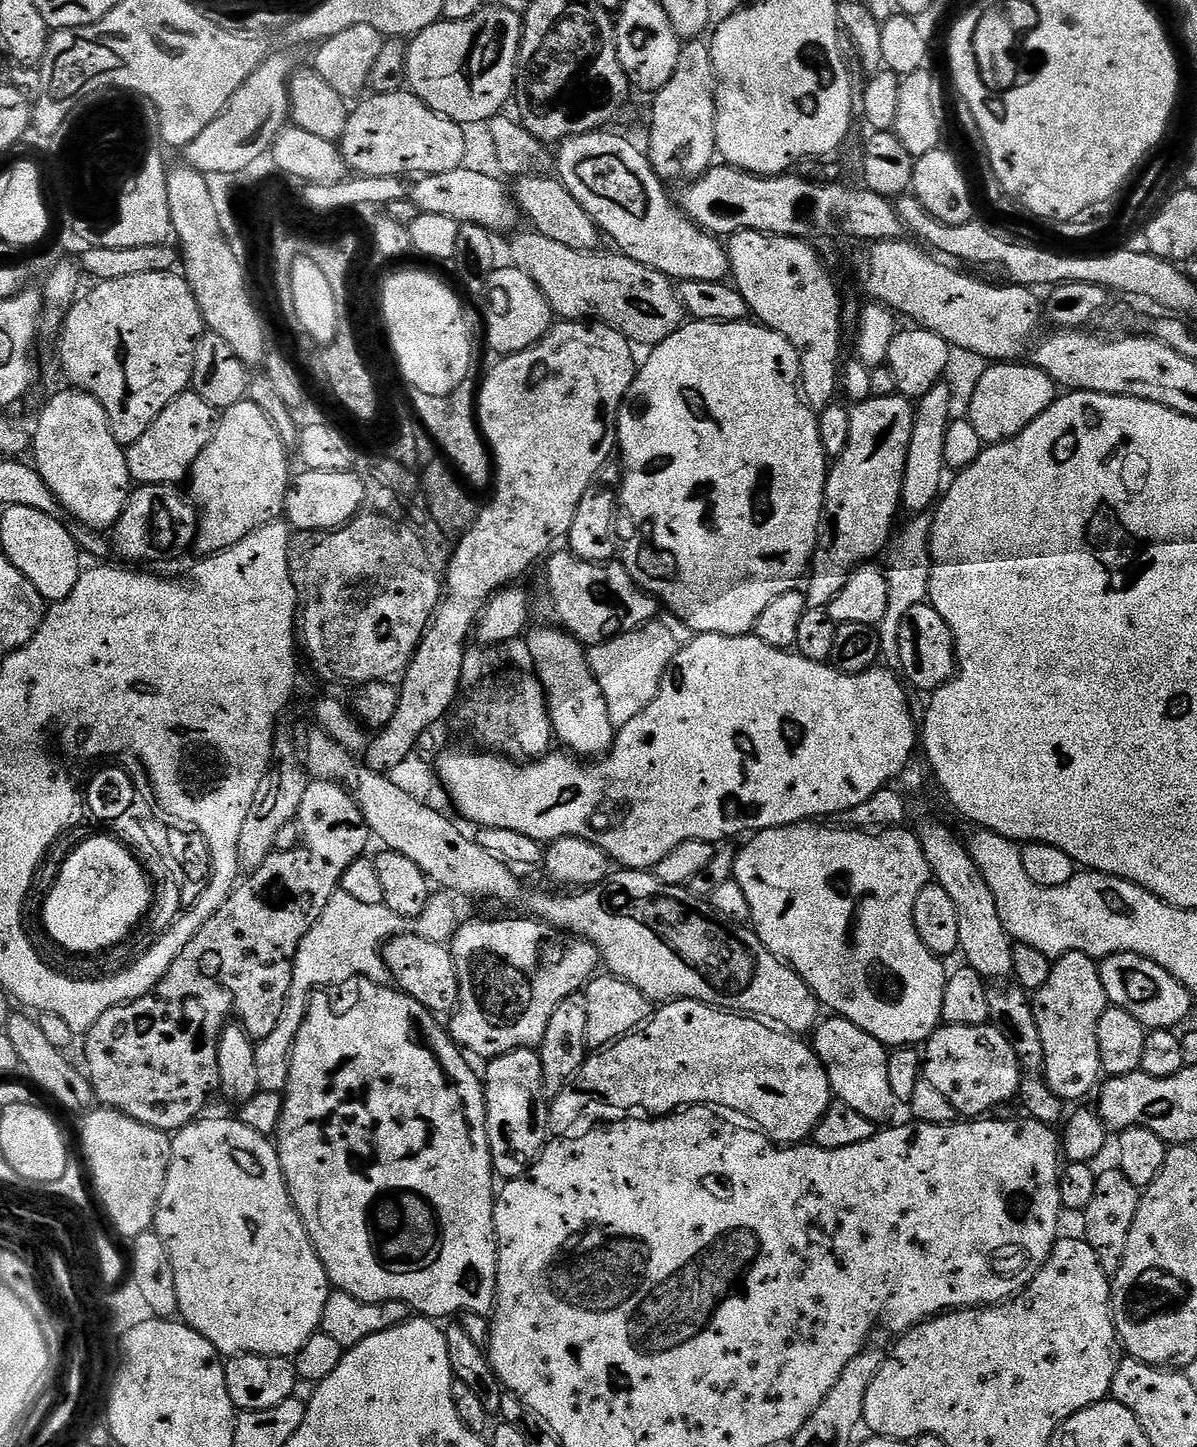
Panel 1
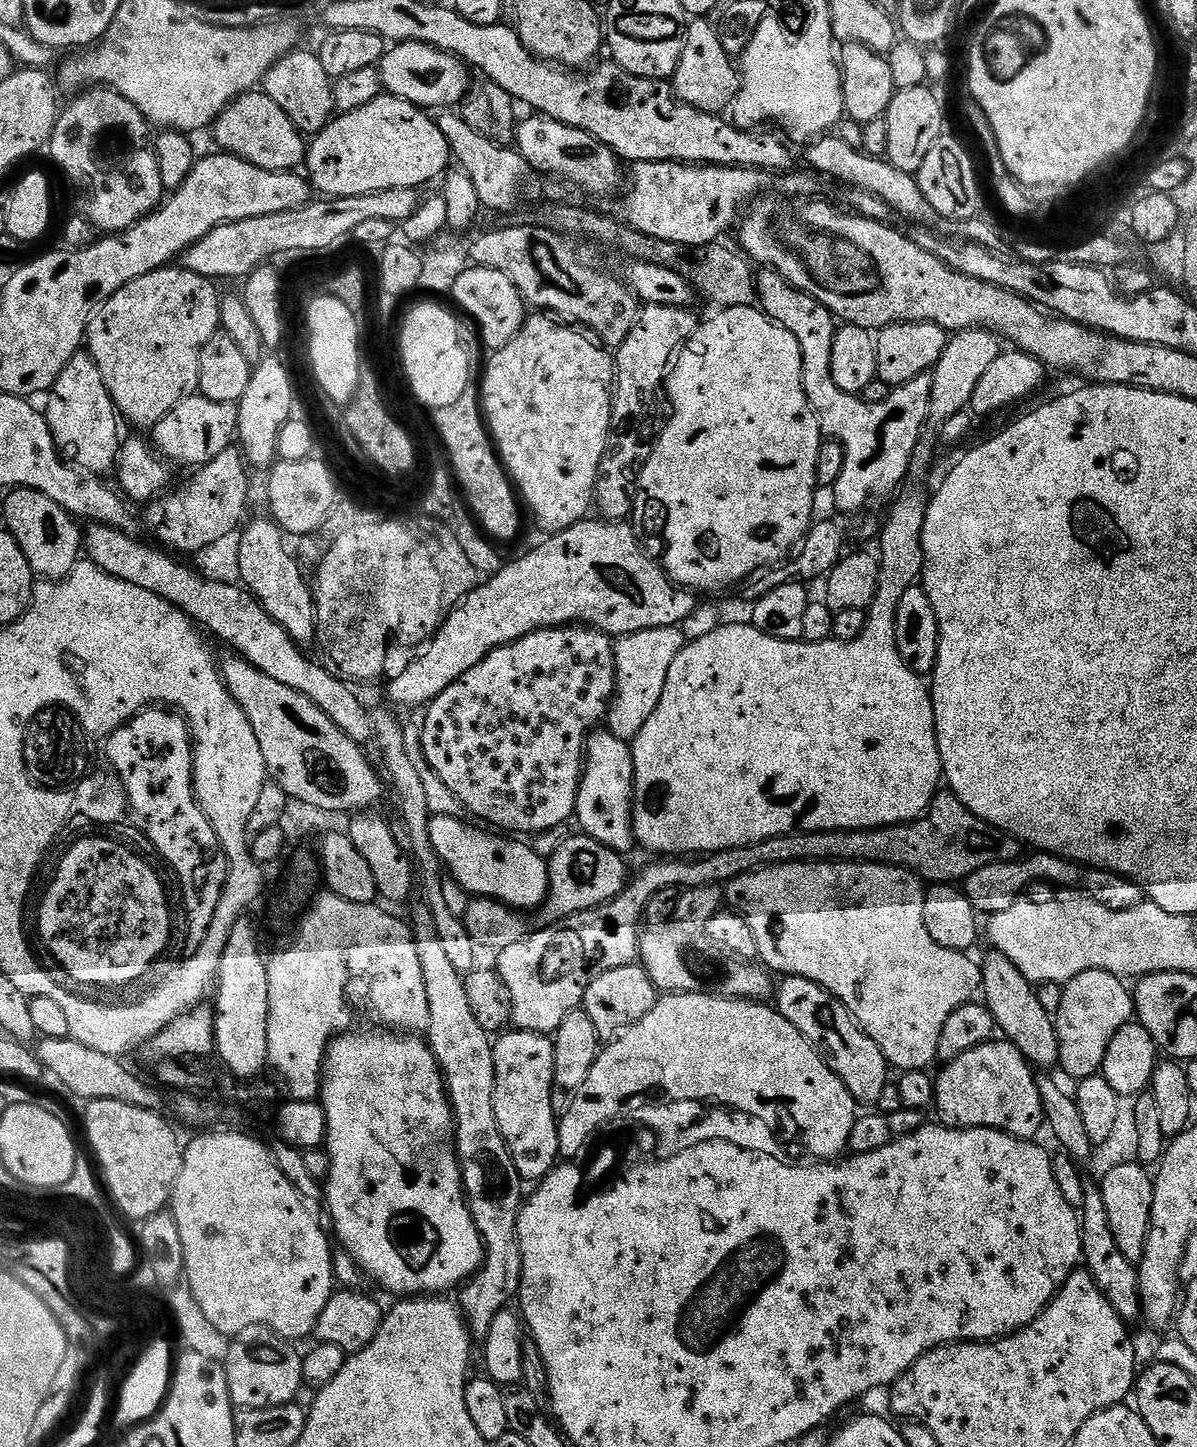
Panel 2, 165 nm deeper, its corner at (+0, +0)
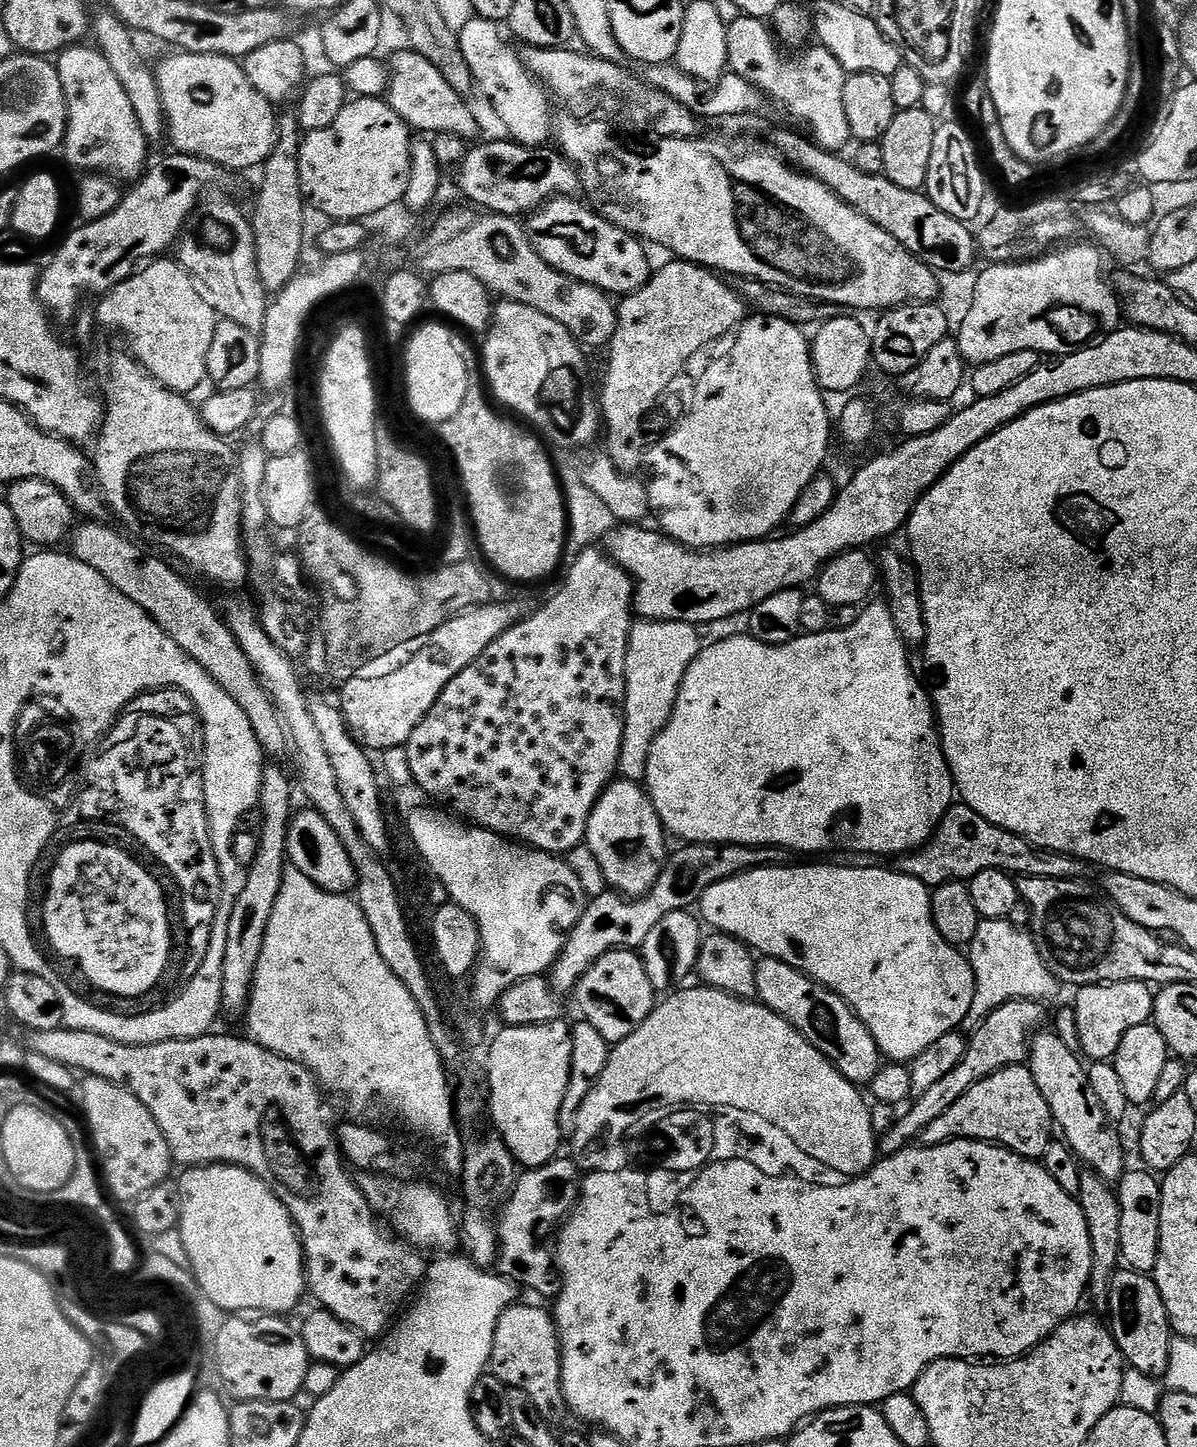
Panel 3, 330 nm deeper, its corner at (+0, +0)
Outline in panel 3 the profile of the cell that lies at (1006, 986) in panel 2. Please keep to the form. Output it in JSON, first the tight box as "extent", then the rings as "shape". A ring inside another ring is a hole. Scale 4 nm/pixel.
{"extent":[1026,1030,1126,1181],"shape":[[[1048,1030],[1041,1034],[1033,1039],[1026,1067],[1031,1070],[1038,1090],[1042,1090],[1046,1106],[1050,1106],[1050,1114],[1059,1135],[1085,1169],[1095,1172],[1103,1180],[1119,1181],[1126,1171],[1124,1148],[1120,1145],[1119,1134],[1112,1129],[1115,1127],[1098,1103],[1098,1098],[1094,1098],[1094,1090],[1087,1088],[1088,1070],[1085,1061],[1068,1048],[1055,1031]]]}

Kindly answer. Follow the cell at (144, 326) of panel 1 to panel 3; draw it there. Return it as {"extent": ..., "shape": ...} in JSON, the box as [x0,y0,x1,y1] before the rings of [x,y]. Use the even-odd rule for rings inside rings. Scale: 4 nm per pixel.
{"extent":[96,258,218,396],"shape":[[[157,258],[145,263],[139,270],[133,272],[130,278],[126,278],[118,286],[104,293],[96,305],[96,318],[101,329],[113,328],[132,343],[131,355],[143,365],[150,377],[164,388],[188,396],[202,382],[205,383],[210,342],[214,342],[218,317],[210,302],[188,277],[188,271],[175,259]]]}

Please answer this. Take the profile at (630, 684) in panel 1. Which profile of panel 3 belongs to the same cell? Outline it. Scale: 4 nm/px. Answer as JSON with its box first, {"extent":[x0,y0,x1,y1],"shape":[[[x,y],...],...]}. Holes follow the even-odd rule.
{"extent":[619,620,702,781],"shape":[[[640,620],[633,623],[626,654],[626,698],[624,699],[624,733],[620,751],[619,775],[625,780],[643,781],[646,758],[654,738],[666,726],[682,686],[682,678],[700,653],[702,639],[697,625],[661,620]]]}

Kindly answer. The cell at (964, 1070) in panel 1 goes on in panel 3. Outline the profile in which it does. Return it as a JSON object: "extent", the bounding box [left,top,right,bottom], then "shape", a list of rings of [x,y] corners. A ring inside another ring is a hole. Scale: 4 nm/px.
{"extent":[922,1064,1054,1161],"shape":[[[1015,1064],[970,1086],[942,1118],[926,1126],[922,1140],[928,1146],[945,1144],[948,1140],[983,1140],[985,1144],[998,1144],[1028,1160],[1039,1161],[1053,1138],[1054,1121],[1046,1098],[1042,1098],[1042,1090],[1038,1090],[1030,1069],[1024,1064]]]}

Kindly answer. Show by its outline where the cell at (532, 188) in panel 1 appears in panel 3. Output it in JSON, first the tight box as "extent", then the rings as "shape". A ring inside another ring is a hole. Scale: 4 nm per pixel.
{"extent":[386,50,477,142],"shape":[[[405,50],[394,53],[386,60],[386,67],[386,99],[394,114],[398,114],[398,118],[402,118],[402,122],[406,122],[409,128],[420,134],[454,134],[465,142],[477,139],[476,116],[470,109],[464,108],[465,93],[454,90],[454,86],[450,86],[446,78],[442,78],[442,73],[439,72],[438,66],[434,66],[434,62],[422,58],[422,54]]]}

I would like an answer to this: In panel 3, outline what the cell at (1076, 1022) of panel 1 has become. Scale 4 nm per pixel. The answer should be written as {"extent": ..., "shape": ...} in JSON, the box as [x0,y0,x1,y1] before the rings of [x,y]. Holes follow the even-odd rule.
{"extent":[1075,980,1154,1062],"shape":[[[1137,980],[1113,984],[1091,984],[1079,989],[1075,995],[1079,1051],[1092,1062],[1111,1061],[1116,1055],[1122,1038],[1126,1038],[1126,1030],[1149,1023],[1154,1016],[1153,989]]]}

